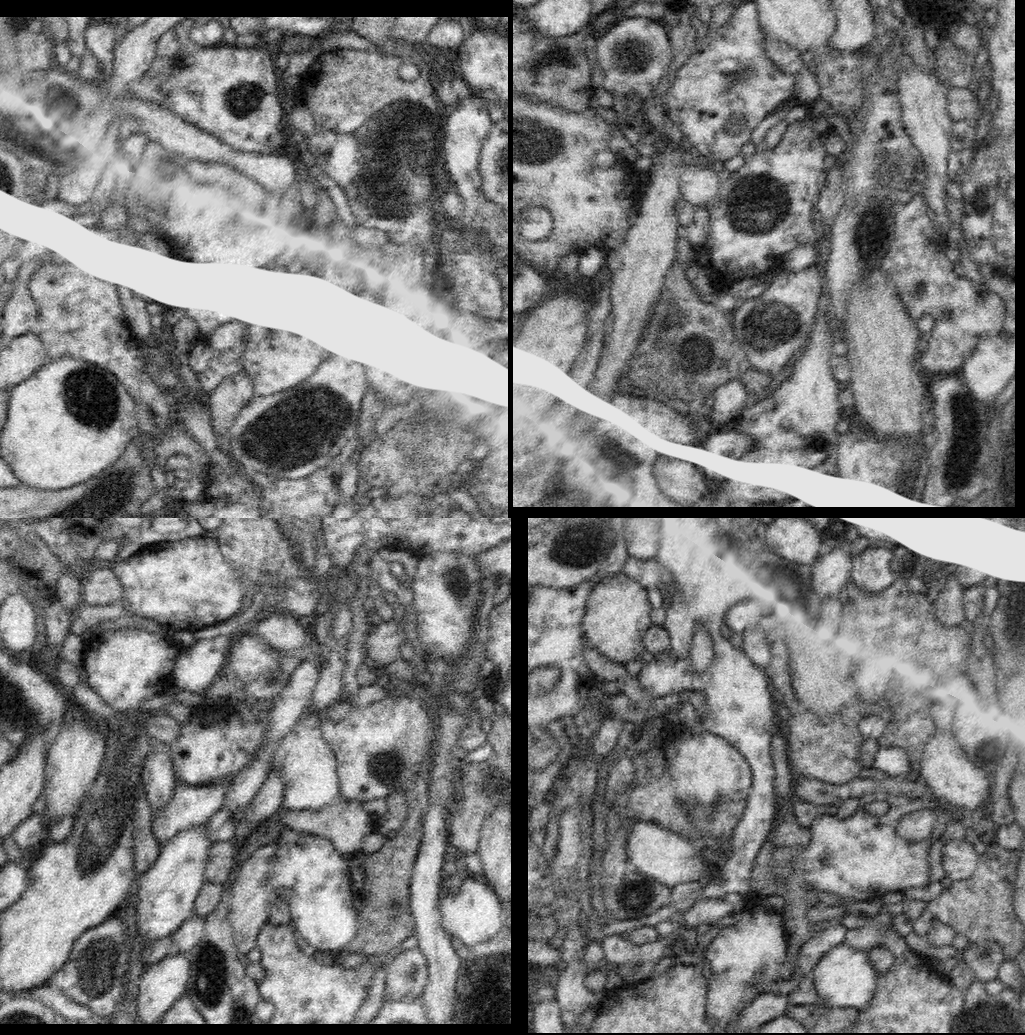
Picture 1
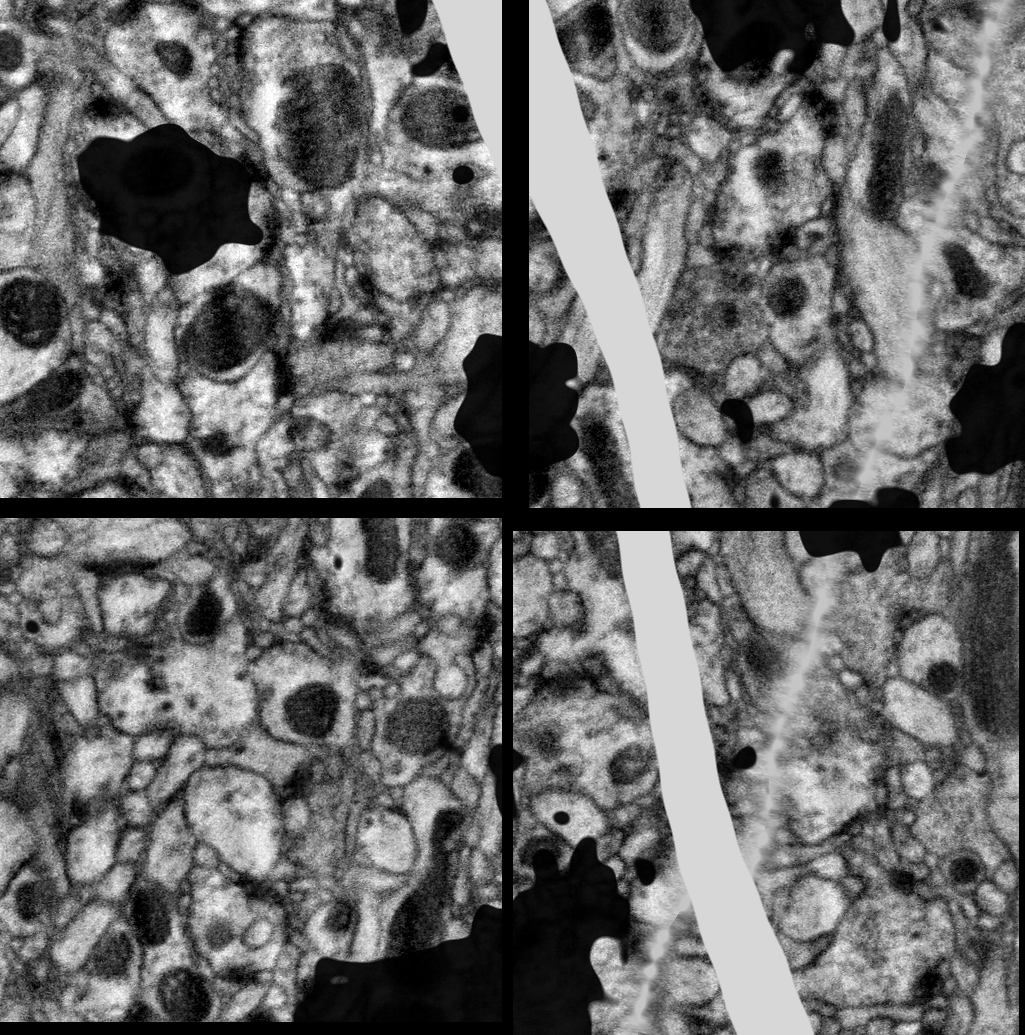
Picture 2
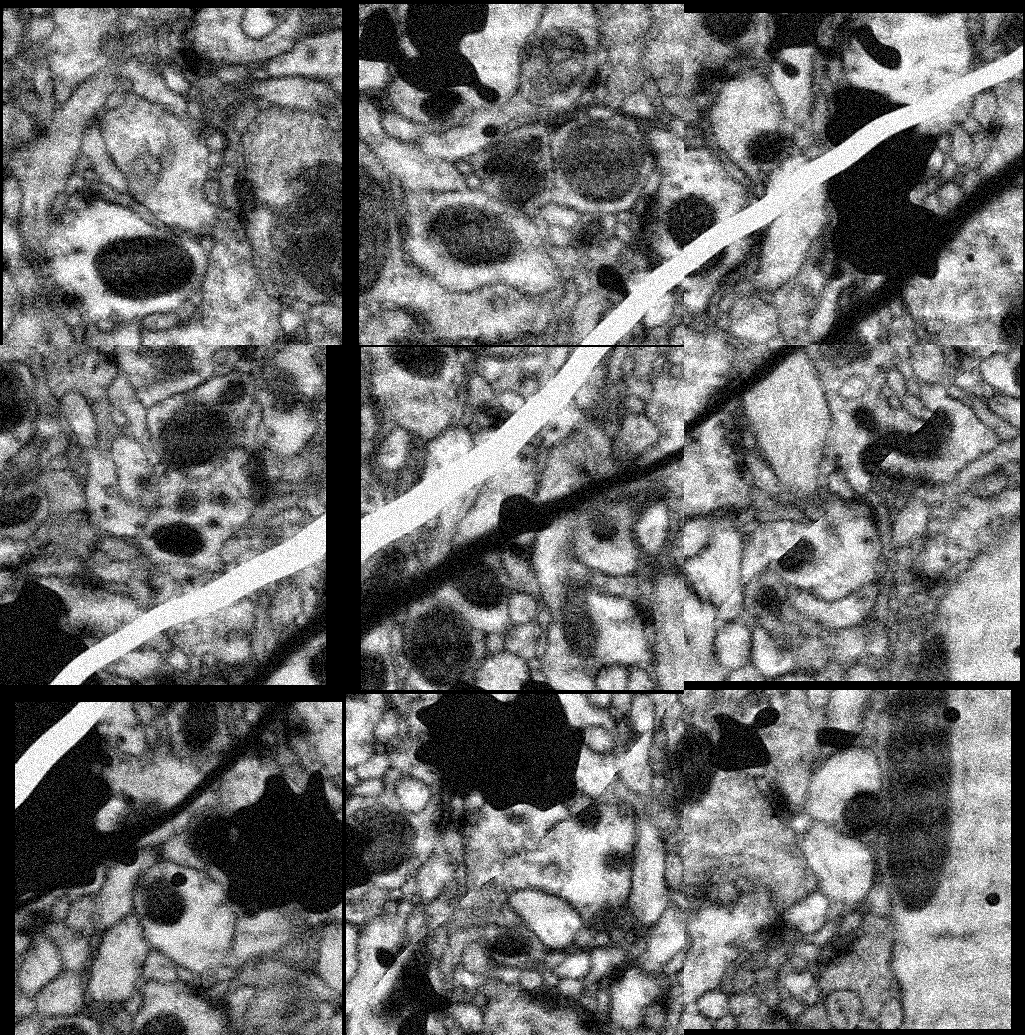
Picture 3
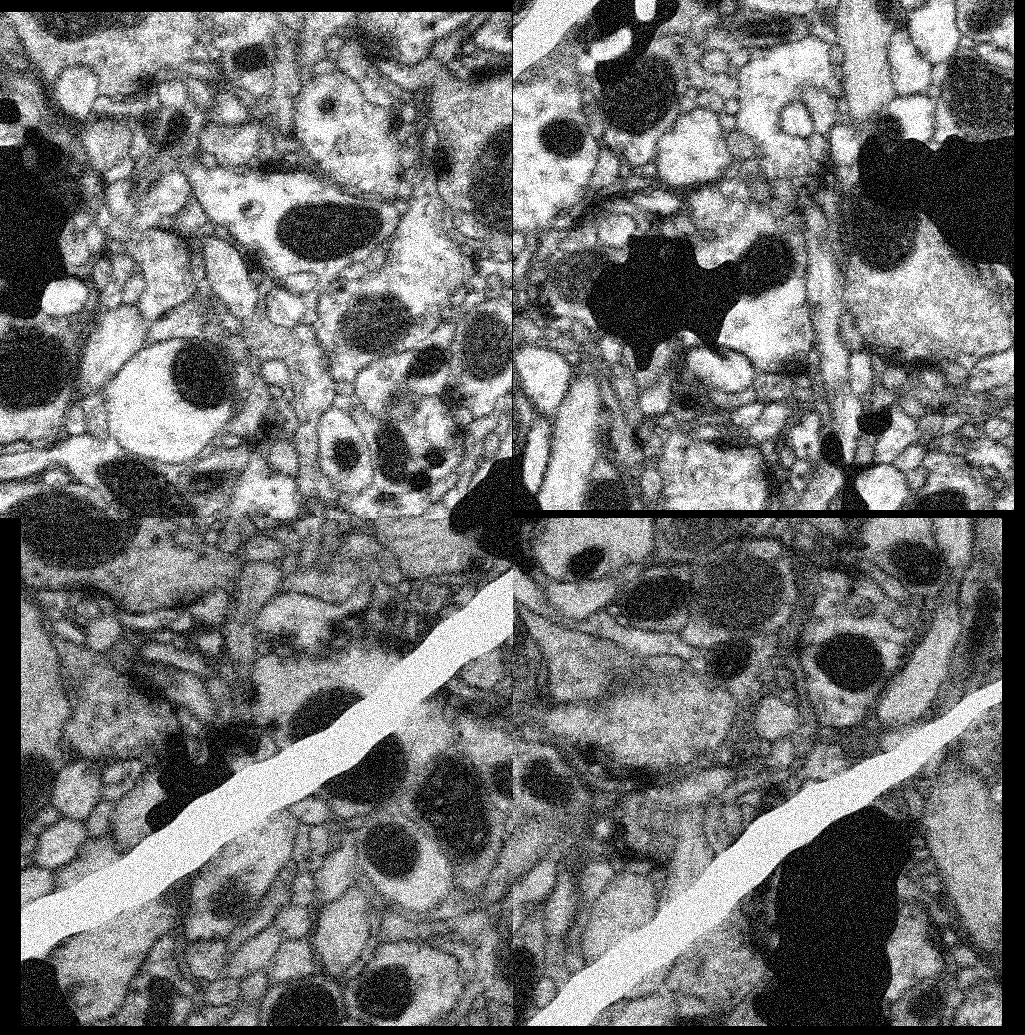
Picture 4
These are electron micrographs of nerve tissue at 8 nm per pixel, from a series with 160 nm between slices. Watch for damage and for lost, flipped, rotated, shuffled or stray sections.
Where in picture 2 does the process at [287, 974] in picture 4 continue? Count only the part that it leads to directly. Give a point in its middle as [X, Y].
[111, 888]

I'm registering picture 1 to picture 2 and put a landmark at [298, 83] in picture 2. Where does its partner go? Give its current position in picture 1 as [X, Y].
[376, 119]

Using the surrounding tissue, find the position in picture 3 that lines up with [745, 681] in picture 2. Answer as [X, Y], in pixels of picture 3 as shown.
[682, 794]

